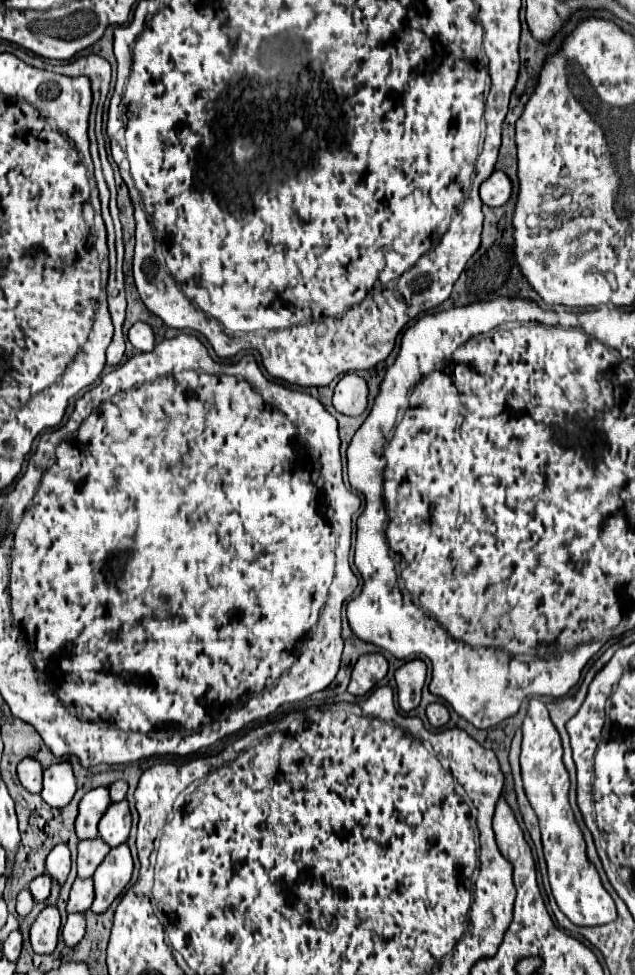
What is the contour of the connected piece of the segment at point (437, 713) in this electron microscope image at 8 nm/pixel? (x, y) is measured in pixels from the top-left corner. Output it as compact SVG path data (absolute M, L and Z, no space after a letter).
M431 703L427 707L427 719L433 727L443 727L447 721L449 721L449 711L445 705L441 703Z

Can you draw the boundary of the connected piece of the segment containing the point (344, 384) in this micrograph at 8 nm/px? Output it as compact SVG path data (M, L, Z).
M345 375L333 391L335 411L355 417L367 409L367 383L359 375Z

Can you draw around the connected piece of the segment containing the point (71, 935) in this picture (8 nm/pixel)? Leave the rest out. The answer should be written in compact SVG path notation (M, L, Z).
M69 915L67 923L63 925L63 941L67 947L75 947L85 935L85 917L83 915Z

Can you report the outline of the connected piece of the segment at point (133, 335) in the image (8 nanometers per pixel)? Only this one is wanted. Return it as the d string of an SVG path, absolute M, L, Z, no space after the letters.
M135 323L131 329L129 329L129 341L135 349L139 351L151 351L155 347L155 339L153 339L153 331L147 323Z

